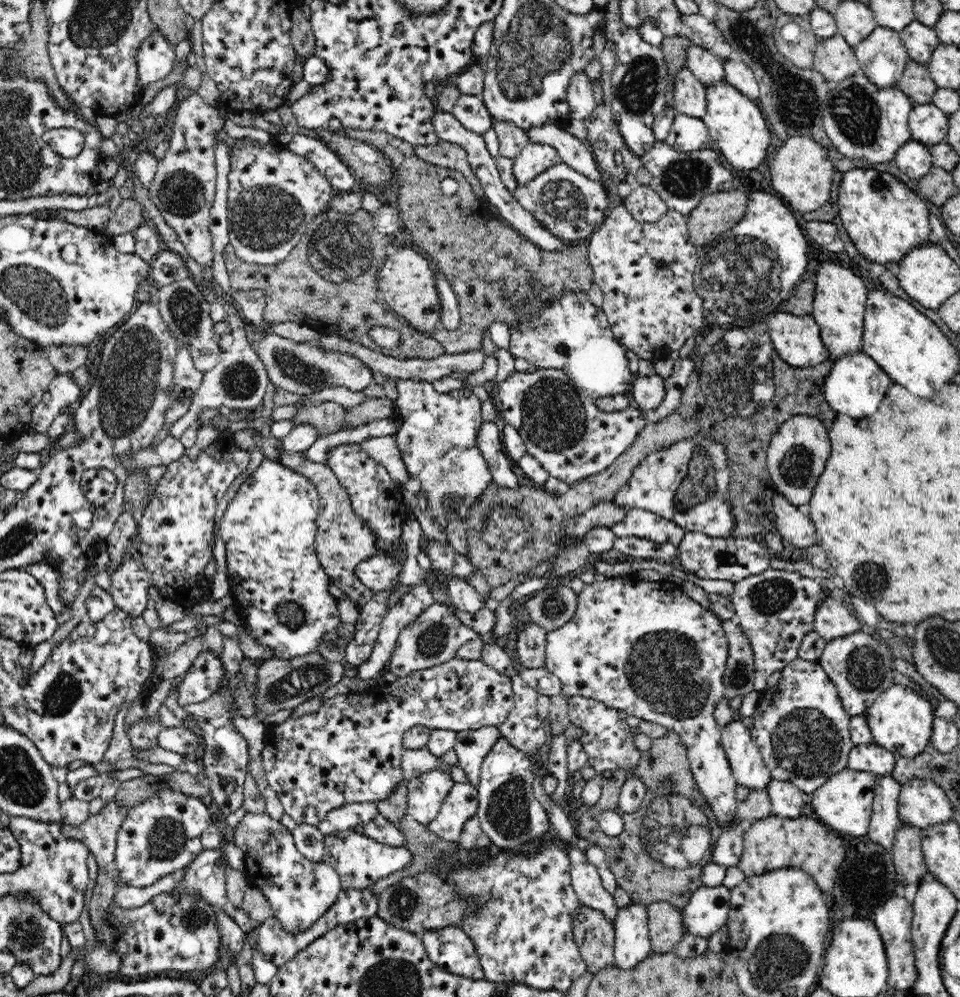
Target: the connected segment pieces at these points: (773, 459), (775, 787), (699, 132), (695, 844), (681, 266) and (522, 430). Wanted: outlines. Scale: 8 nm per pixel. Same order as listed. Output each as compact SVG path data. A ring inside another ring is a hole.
M796 415L782 423L772 436L767 452L767 469L778 494L792 506L809 504L820 474L830 456L827 424L814 417Z
M772 779L767 786L770 812L784 818L802 816L802 808L810 802L812 795L800 790L795 784Z
M676 113L667 144L677 152L692 153L712 147L710 132L700 118Z
M668 731L661 738L654 739L652 746L641 752L639 765L633 773L645 784L645 797L640 808L633 813L619 808L619 793L629 772L622 768L604 770L600 773L602 790L599 801L576 820L576 834L605 851L618 887L626 890L631 902L647 906L664 901L683 910L692 893L703 885L702 866L713 861L711 854L722 826L694 780L686 745L677 732ZM659 781L668 784L670 793L653 798ZM604 810L614 810L624 819L624 832L618 836L602 834L598 816Z
M621 204L613 208L612 212L610 212L610 216L604 220L604 223L597 231L590 235L590 240L587 244L588 260L593 268L593 282L595 282L603 292L601 309L606 313L607 322L612 329L613 335L618 339L618 342L624 345L628 351L634 351L640 359L654 362L660 358L668 357L671 352L675 350L679 351L688 338L695 337L697 335L696 332L699 333L700 330L702 330L702 326L704 326L702 298L700 298L699 294L696 294L696 289L692 286L693 274L697 268L697 250L698 247L688 240L687 216L675 212L675 210L672 209L669 210L668 214L666 214L662 220L658 220L656 224L649 224L648 222L635 222L629 214L628 209Z
M558 369L512 372L498 382L496 392L502 403L504 422L518 431L527 452L550 476L560 478L569 485L610 466L632 446L649 422L645 411L636 406L614 412L600 409L594 398Z

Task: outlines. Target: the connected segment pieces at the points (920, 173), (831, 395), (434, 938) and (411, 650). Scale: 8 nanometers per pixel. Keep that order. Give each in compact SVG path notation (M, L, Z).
M910 140L906 142L893 158L898 168L917 182L933 167L933 158L928 147L920 142Z
M864 352L841 356L835 360L832 370L826 375L822 392L828 405L836 414L860 419L874 414L885 400L886 389L893 380Z
M460 927L424 931L419 937L429 959L446 972L472 980L485 979L476 947Z
M434 602L429 610L424 610L417 619L414 623L402 628L401 634L398 634L396 647L390 656L390 662L388 662L386 669L396 675L396 678L405 677L414 671L429 669L448 662L456 657L458 649L466 642L480 638L482 635L471 630L454 617L451 608L447 608L438 602Z

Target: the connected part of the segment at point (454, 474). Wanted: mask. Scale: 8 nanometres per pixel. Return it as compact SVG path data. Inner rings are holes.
M396 378L393 383L398 392L394 410L401 418L394 435L401 459L409 474L418 476L420 488L429 502L429 512L444 527L448 513L442 509L442 498L455 498L460 504L458 509L466 512L474 500L480 500L482 492L493 480L488 463L476 445L476 434L483 420L481 400L467 385L438 393L431 382Z

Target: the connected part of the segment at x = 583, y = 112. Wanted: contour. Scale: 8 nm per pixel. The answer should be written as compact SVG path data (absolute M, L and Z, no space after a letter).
M584 72L575 74L570 80L567 102L570 106L571 119L589 122L597 108L593 90L593 83Z

